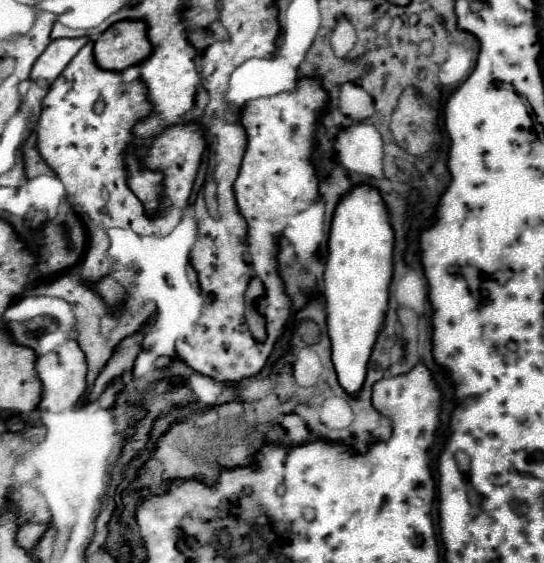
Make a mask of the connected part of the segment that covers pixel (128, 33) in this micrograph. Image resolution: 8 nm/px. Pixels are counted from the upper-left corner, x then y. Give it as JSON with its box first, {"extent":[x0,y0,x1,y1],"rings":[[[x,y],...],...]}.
{"extent":[94,19,150,71],"rings":[[[124,19],[106,29],[94,43],[94,57],[98,67],[110,71],[124,71],[150,55],[148,25],[144,21]]]}

